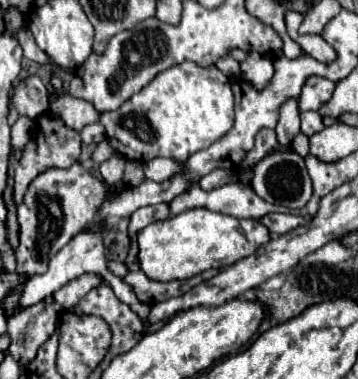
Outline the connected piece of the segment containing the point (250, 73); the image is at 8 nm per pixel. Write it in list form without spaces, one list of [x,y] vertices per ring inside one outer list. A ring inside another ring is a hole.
[[[250,52],[246,60],[240,64],[242,78],[252,84],[256,90],[264,90],[274,76],[274,64],[268,56],[262,56],[258,52]]]

